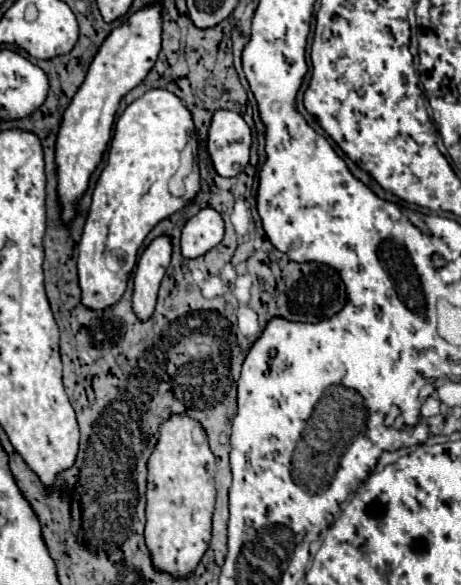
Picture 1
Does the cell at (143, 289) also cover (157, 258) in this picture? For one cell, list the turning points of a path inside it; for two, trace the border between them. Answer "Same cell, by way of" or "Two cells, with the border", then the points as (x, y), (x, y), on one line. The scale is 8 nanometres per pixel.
Same cell, by way of (140, 279)

